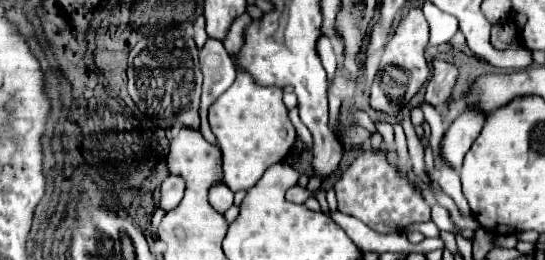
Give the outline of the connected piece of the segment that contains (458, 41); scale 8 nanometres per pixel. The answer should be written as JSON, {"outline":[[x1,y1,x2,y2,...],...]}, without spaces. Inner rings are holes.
{"outline":[[460,30,457,31,455,36,451,39,451,41,449,41,449,43,451,43,451,45,453,45,455,49,465,53,466,55,477,57,477,55,475,55,475,53,473,53,471,49,469,49,466,39]]}

